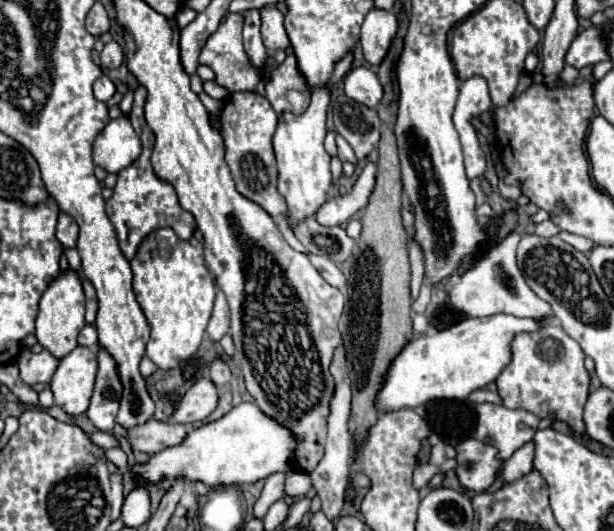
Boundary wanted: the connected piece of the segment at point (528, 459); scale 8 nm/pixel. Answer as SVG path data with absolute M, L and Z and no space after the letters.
M528 442L528 444L524 444L522 448L518 448L518 450L506 460L506 464L504 464L504 468L502 468L504 480L506 480L506 482L514 482L514 480L526 476L530 470L534 470L532 460L534 460L534 444Z

